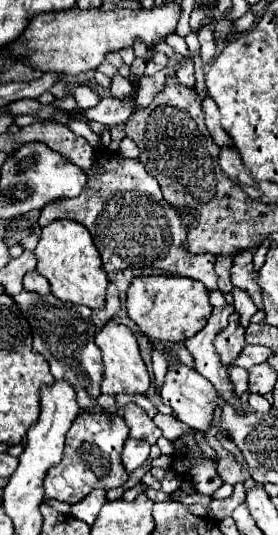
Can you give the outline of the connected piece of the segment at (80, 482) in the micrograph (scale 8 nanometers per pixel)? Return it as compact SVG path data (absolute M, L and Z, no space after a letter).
M79 414L67 432L61 464L49 470L43 483L45 496L51 500L77 504L91 490L111 490L127 482L129 474L121 464L121 450L129 438L129 428L119 414Z

